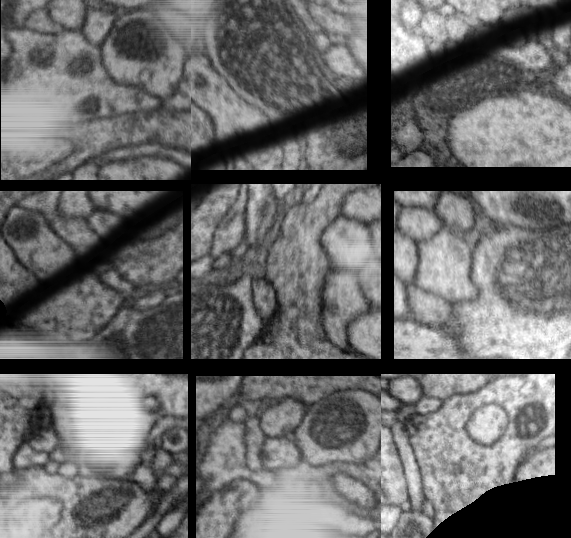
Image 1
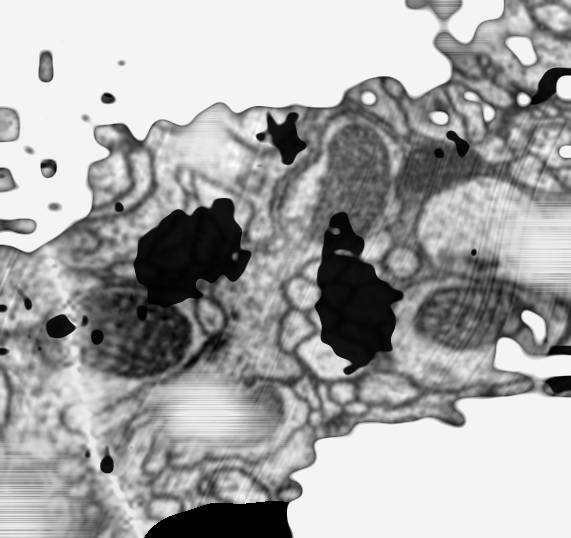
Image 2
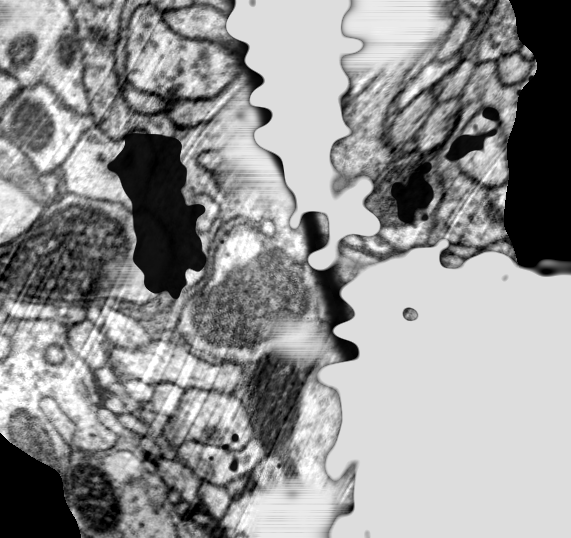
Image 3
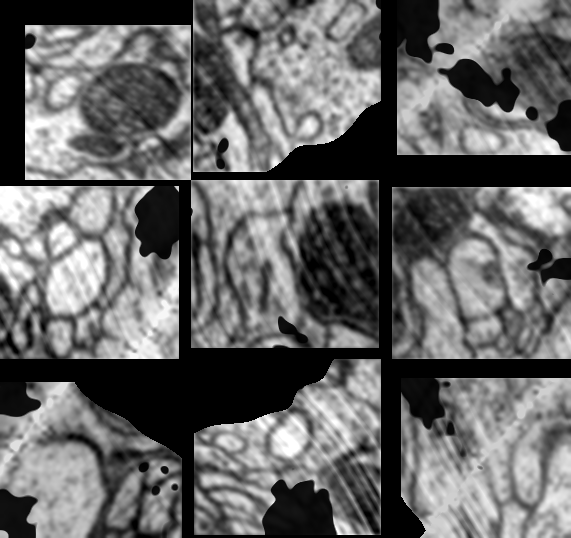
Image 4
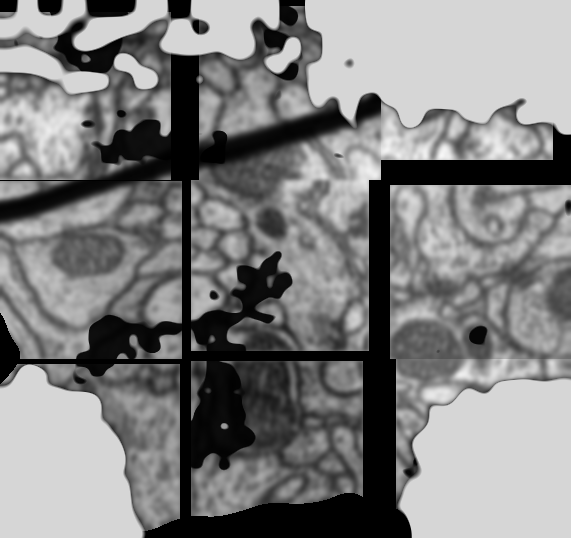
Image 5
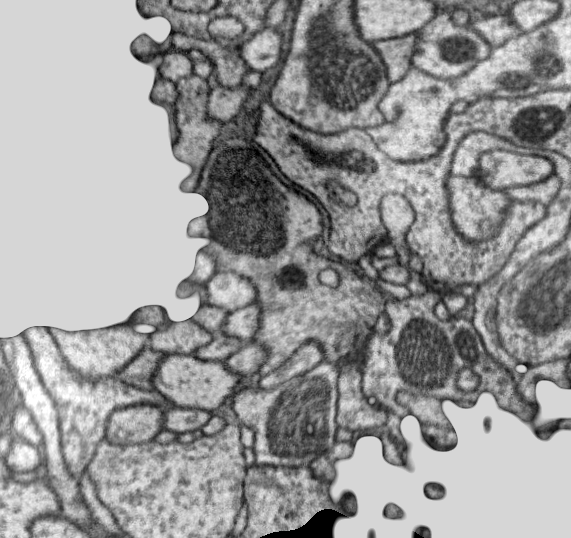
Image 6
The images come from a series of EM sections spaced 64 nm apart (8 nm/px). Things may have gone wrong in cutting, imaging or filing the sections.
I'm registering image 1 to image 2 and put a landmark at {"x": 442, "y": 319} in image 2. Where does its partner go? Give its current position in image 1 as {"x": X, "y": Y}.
{"x": 528, "y": 278}

